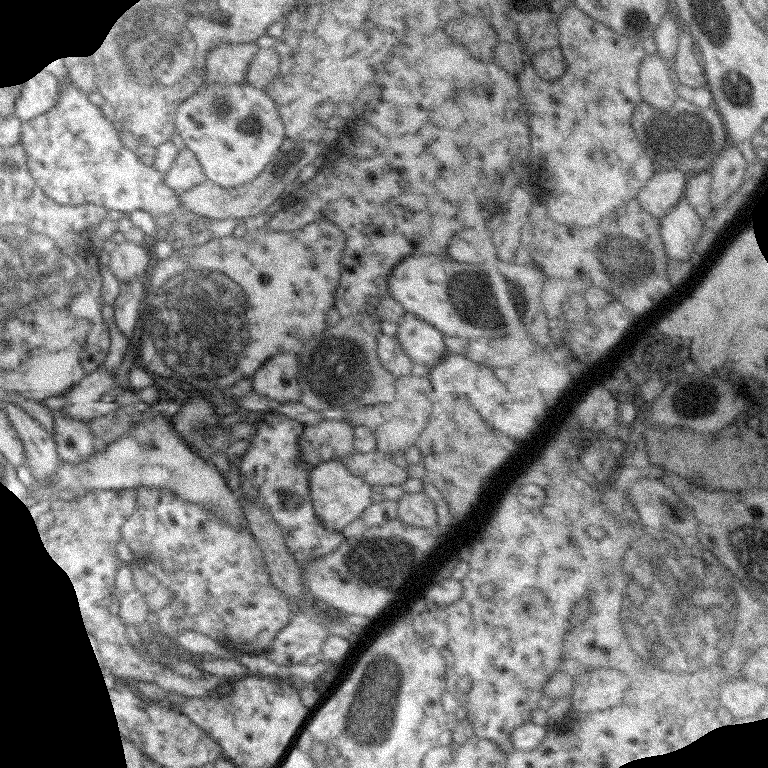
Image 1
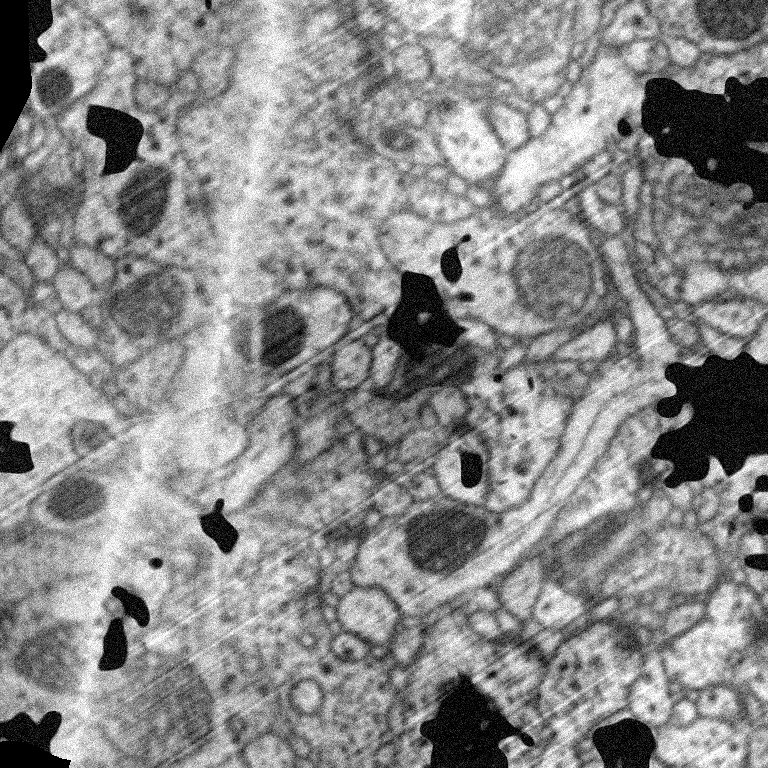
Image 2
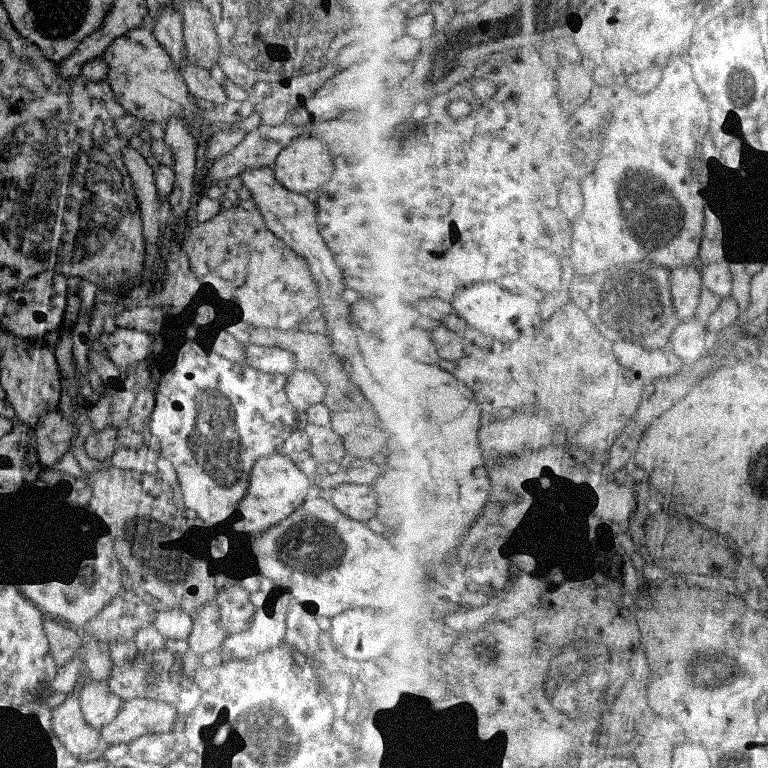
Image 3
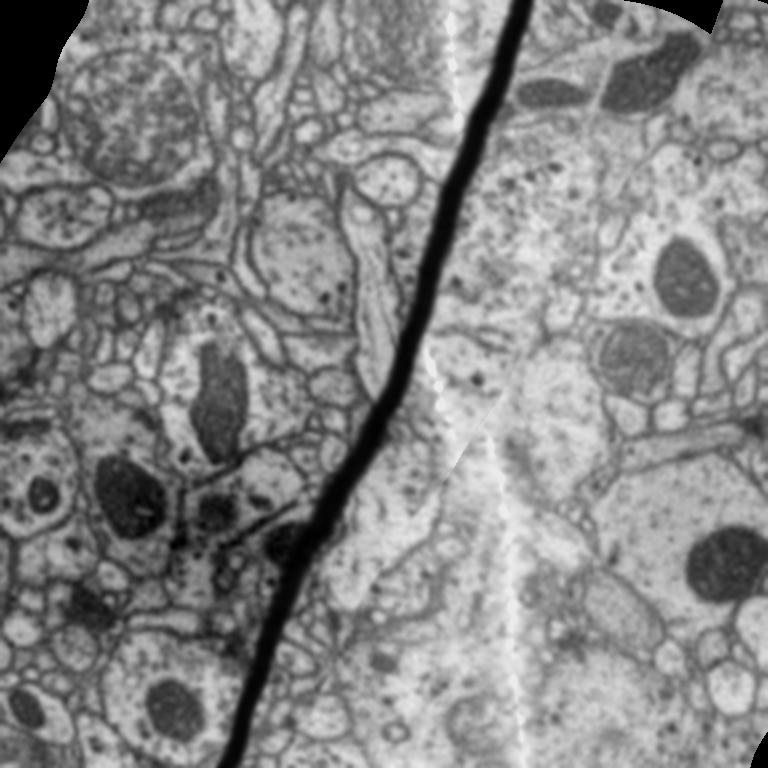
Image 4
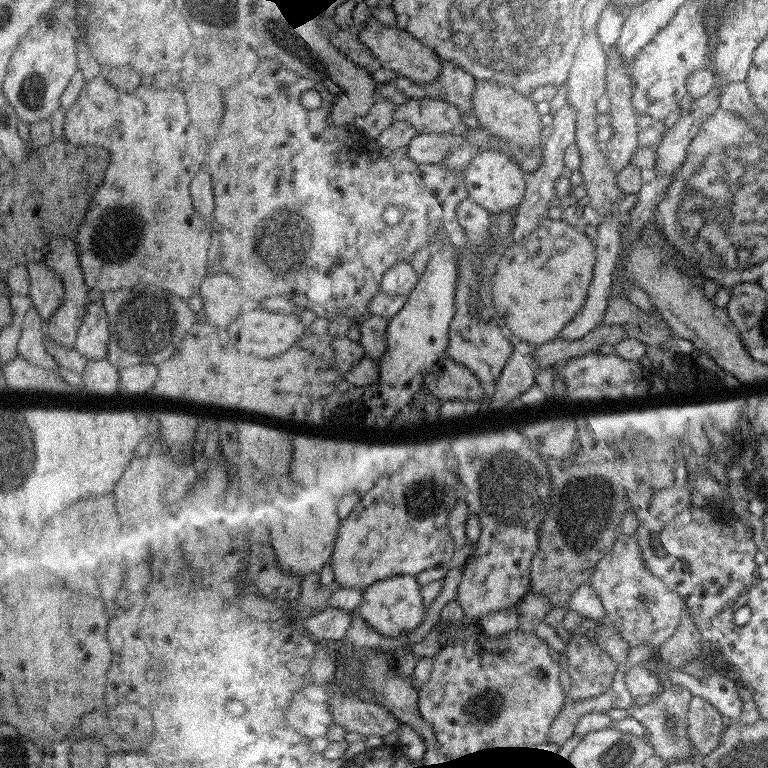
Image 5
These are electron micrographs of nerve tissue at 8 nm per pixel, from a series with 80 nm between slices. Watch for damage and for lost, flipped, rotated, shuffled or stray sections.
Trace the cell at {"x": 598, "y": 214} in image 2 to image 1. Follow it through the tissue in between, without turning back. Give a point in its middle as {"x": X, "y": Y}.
{"x": 125, "y": 308}

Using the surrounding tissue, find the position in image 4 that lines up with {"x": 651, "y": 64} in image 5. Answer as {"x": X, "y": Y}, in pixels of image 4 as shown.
{"x": 257, "y": 21}

